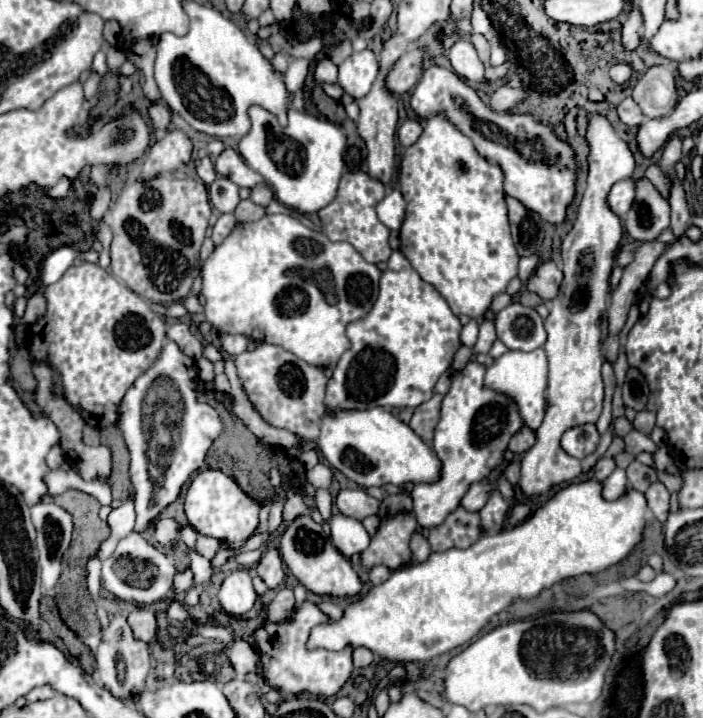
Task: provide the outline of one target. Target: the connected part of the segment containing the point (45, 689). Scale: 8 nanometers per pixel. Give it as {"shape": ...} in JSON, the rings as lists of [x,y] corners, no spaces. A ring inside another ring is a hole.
{"shape":[[[41,686],[41,688],[31,690],[25,698],[27,698],[29,702],[35,702],[35,700],[45,700],[45,698],[51,698],[53,694],[55,694],[55,690],[53,690],[53,688],[49,688],[49,686]]]}

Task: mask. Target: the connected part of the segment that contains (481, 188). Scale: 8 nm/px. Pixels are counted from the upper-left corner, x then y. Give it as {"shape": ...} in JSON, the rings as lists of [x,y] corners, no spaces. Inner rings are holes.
{"shape":[[[433,114],[427,122],[425,122],[425,128],[423,128],[423,134],[421,138],[411,146],[407,148],[403,160],[401,160],[401,176],[399,176],[399,186],[401,186],[401,194],[405,198],[405,220],[401,224],[401,252],[405,254],[405,258],[413,264],[413,268],[417,268],[417,272],[421,274],[421,278],[425,282],[429,282],[449,304],[449,308],[453,310],[453,314],[461,316],[471,316],[471,318],[479,318],[483,316],[489,308],[491,308],[491,302],[495,296],[503,294],[507,290],[507,284],[509,280],[513,280],[517,276],[517,262],[519,262],[519,256],[517,256],[517,250],[513,248],[513,240],[511,240],[511,230],[509,230],[509,220],[507,220],[507,204],[505,204],[505,190],[503,190],[503,170],[497,166],[497,164],[491,164],[487,162],[473,146],[473,142],[461,132],[457,130],[457,126],[453,126],[453,122],[445,116],[445,114]]]}

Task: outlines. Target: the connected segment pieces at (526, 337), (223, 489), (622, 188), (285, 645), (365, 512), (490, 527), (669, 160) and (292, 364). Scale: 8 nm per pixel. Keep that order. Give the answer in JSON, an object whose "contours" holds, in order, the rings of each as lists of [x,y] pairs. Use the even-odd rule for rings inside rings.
{"contours":[[[[519,302],[503,308],[495,320],[499,340],[511,350],[531,352],[541,348],[547,340],[543,318],[535,308],[527,308]]],[[[203,470],[191,482],[185,494],[185,514],[189,524],[203,536],[211,536],[217,540],[241,542],[247,540],[257,528],[261,506],[249,498],[233,478],[225,476],[221,470]]],[[[631,178],[617,182],[617,184],[611,188],[609,196],[607,196],[607,202],[609,202],[611,210],[613,210],[619,218],[629,212],[629,208],[633,206],[633,200],[635,200],[635,182],[633,182]]],[[[305,602],[291,620],[269,624],[265,622],[261,628],[255,630],[255,634],[249,638],[249,642],[255,644],[261,664],[263,664],[263,676],[265,680],[285,694],[301,694],[311,692],[315,696],[335,696],[341,686],[349,680],[353,672],[351,652],[353,648],[345,648],[341,652],[329,652],[329,650],[307,650],[305,642],[309,636],[309,630],[325,620],[331,620],[325,616],[313,602]],[[263,632],[273,632],[271,640],[263,640]]],[[[363,488],[341,490],[339,496],[337,496],[337,508],[345,516],[351,516],[355,520],[363,520],[371,514],[377,514],[379,500],[369,496]]],[[[495,490],[493,496],[489,498],[489,502],[479,510],[483,530],[485,530],[487,534],[489,534],[489,532],[499,532],[499,530],[503,530],[503,522],[505,522],[507,510],[509,510],[509,504],[507,504],[507,502],[501,498],[501,494]]],[[[673,134],[669,138],[669,142],[665,144],[665,148],[663,148],[663,154],[661,154],[661,160],[659,160],[659,168],[673,176],[673,164],[677,160],[681,160],[681,136]]],[[[257,344],[253,350],[247,350],[235,358],[239,380],[255,406],[255,410],[275,428],[291,430],[301,438],[315,440],[319,432],[319,418],[325,412],[325,390],[329,378],[323,368],[311,366],[299,360],[295,354],[287,352],[281,346]]]]}

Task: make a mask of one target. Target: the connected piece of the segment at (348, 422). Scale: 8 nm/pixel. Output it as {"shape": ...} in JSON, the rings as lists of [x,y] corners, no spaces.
{"shape":[[[385,408],[335,410],[333,414],[325,412],[321,418],[317,446],[333,468],[363,488],[381,488],[389,482],[395,486],[407,482],[435,482],[439,478],[441,464],[433,456],[431,448]]]}

